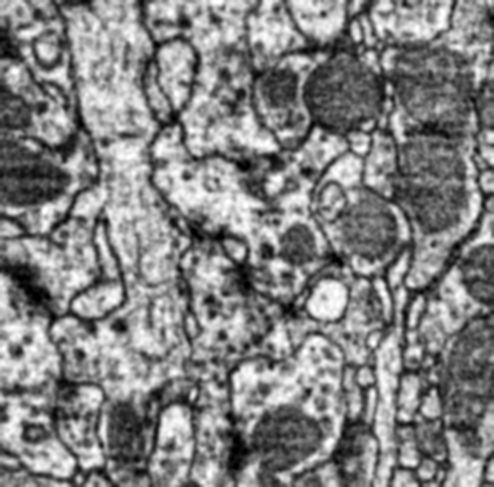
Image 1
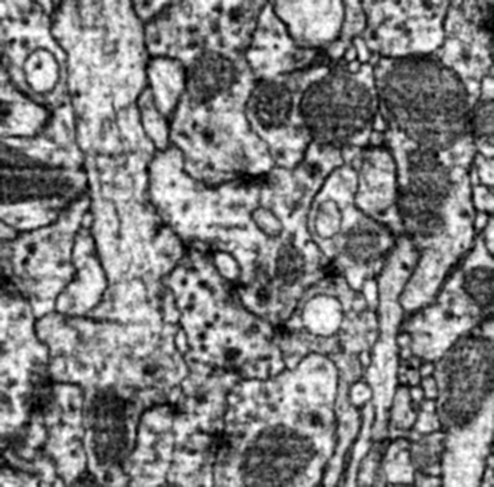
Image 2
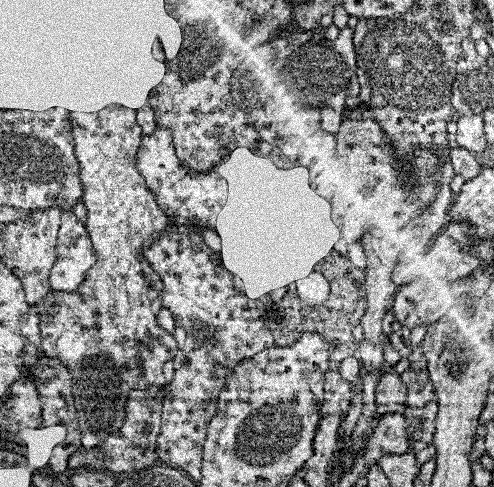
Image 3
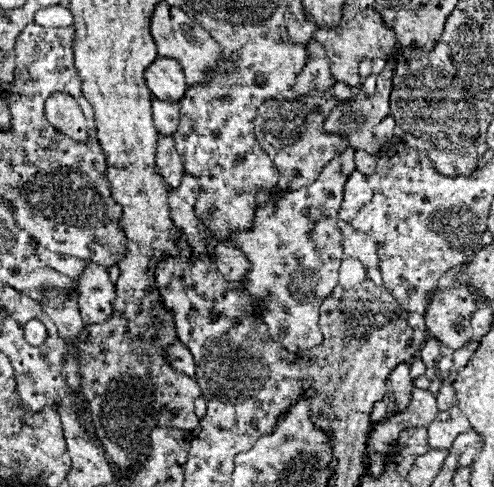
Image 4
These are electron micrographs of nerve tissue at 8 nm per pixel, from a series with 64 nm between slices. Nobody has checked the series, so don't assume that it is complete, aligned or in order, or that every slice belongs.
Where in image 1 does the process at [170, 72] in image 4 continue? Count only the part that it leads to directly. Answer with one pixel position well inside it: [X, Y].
[176, 59]

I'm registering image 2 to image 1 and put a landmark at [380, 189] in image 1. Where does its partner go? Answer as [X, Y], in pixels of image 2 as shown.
[374, 205]

